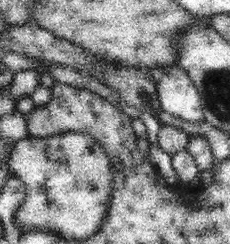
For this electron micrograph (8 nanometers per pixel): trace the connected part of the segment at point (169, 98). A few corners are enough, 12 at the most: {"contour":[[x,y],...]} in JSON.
{"contour":[[173,64],[156,84],[163,111],[204,121],[202,94]]}

